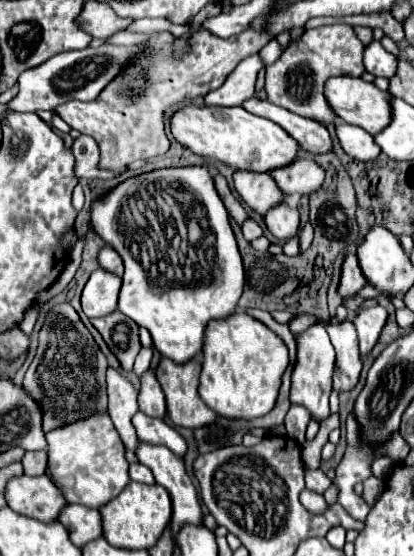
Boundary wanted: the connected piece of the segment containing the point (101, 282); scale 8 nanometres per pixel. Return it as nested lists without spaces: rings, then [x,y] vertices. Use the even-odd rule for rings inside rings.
[[[96,269],[82,291],[82,311],[90,319],[110,315],[118,307],[120,287],[122,279],[118,275],[106,273],[104,269]]]

